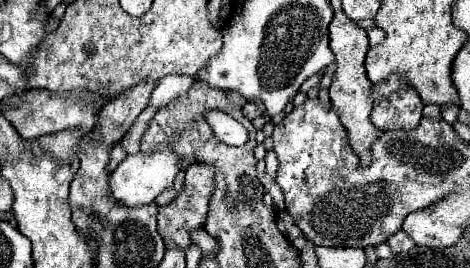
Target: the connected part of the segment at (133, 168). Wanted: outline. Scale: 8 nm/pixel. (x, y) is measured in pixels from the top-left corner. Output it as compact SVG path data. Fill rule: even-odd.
M167 146L163 150L159 150L157 154L145 154L145 152L137 152L133 156L127 156L111 174L109 174L109 190L111 190L111 198L117 204L135 208L135 206L143 206L143 204L151 204L155 202L155 198L167 190L169 186L173 186L173 180L177 176L177 172L183 170L179 166L179 156L173 154L173 150Z

